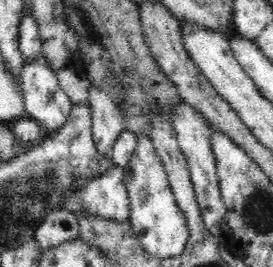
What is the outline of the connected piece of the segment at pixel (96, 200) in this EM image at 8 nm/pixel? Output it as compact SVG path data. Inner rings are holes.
M113 167L98 173L85 186L66 195L63 206L75 216L81 213L95 214L124 223L130 215L130 200L123 167Z

